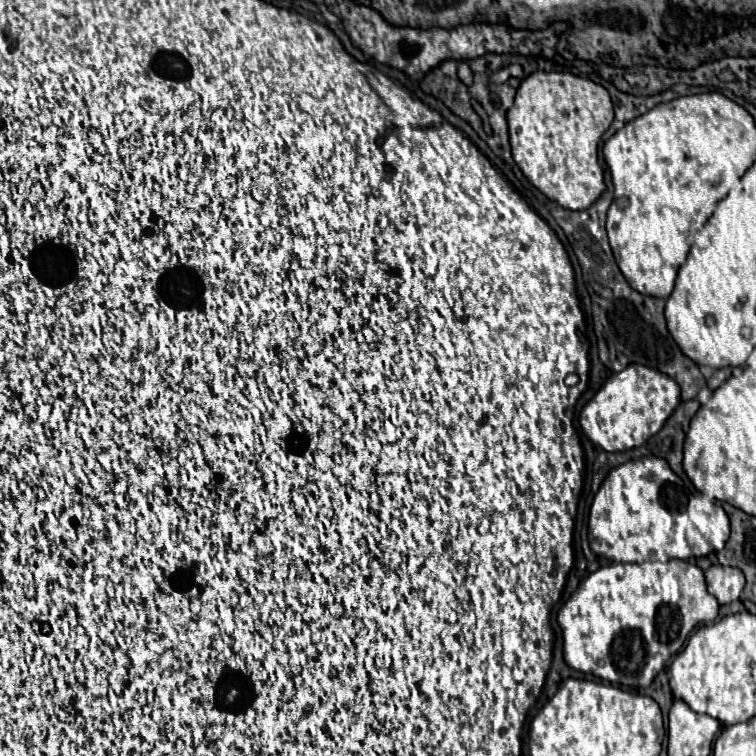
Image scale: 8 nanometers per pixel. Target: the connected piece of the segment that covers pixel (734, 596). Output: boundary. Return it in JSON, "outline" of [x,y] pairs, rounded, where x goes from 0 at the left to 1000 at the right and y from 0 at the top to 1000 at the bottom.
{"outline":[[[942,747],[934,755],[934,771],[937,771],[937,782],[950,792],[950,798],[963,800],[968,795],[976,795],[981,787],[984,758],[974,750]]]}

